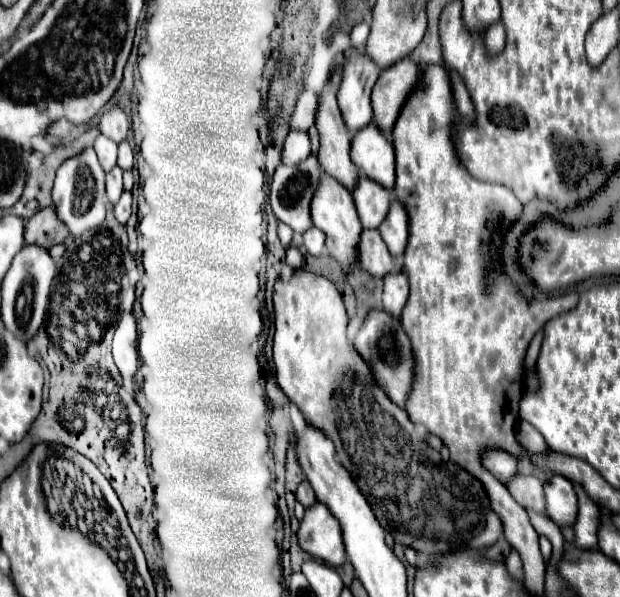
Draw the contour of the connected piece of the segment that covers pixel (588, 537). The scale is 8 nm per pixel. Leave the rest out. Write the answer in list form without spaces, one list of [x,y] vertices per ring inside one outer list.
[[[572,482],[574,492],[578,496],[578,518],[574,522],[574,544],[578,548],[586,548],[586,550],[594,550],[598,548],[598,540],[596,540],[596,530],[598,530],[598,516],[600,510],[598,506],[588,498],[586,490]]]

